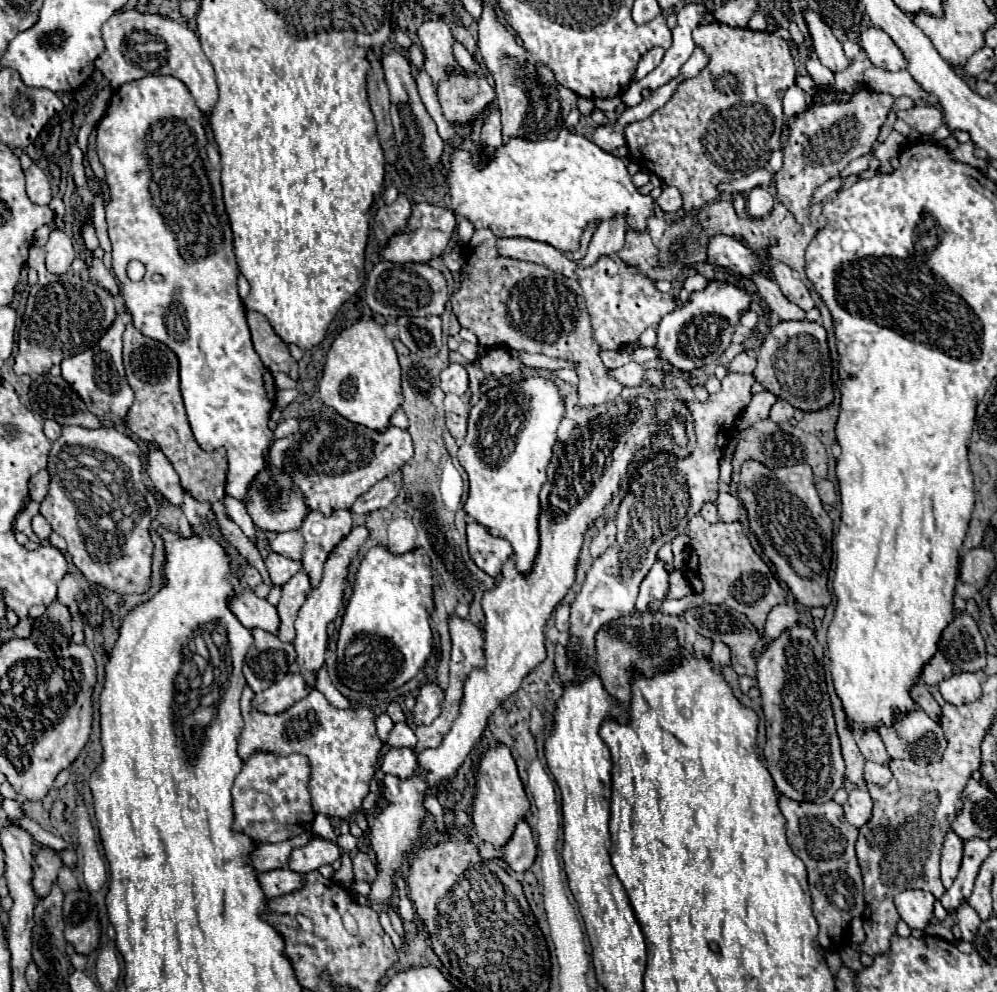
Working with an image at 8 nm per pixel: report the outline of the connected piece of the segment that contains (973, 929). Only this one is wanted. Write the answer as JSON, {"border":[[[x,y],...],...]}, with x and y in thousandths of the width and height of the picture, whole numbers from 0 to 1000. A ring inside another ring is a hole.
{"border":[[[970,909],[964,913],[964,917],[960,917],[960,931],[964,935],[966,948],[972,950],[972,952],[976,952],[978,942],[980,942],[982,931],[984,931],[984,925],[982,925],[982,921]]]}

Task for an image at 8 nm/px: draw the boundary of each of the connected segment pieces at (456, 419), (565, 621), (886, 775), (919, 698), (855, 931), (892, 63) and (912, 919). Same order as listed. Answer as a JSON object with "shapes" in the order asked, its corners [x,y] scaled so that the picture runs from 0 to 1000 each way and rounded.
{"shapes":[[[[452,415],[446,421],[448,421],[448,431],[450,431],[452,440],[456,442],[458,448],[462,448],[464,442],[466,442],[466,433],[468,433],[468,421],[466,419],[458,419],[458,417],[452,417]]],[[[561,609],[557,615],[557,631],[563,637],[571,635],[571,611],[569,609]]],[[[878,768],[868,770],[868,788],[888,792],[894,786],[894,776],[890,772],[880,772]]],[[[926,690],[916,692],[914,700],[916,700],[916,706],[922,710],[922,714],[932,720],[932,724],[936,724],[936,726],[944,724],[944,712],[938,708],[938,704],[932,700],[932,696]]],[[[857,925],[853,930],[853,944],[856,951],[865,951],[868,948],[866,928],[864,925]]],[[[872,28],[864,32],[864,48],[870,52],[872,60],[886,71],[908,71],[910,69],[910,58],[902,50],[902,46],[888,34],[884,28]]],[[[906,897],[898,905],[898,913],[912,935],[928,935],[936,927],[938,903],[926,897]]]]}

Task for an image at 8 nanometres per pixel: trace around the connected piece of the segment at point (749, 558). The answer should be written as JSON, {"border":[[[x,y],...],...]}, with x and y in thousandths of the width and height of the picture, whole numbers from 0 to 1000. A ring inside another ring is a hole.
{"border":[[[703,518],[695,520],[687,538],[693,542],[693,560],[691,560],[691,567],[689,567],[689,583],[695,591],[695,595],[705,601],[711,609],[729,609],[733,611],[735,615],[739,617],[745,617],[749,619],[749,623],[759,631],[763,643],[765,643],[765,631],[767,631],[767,623],[771,619],[771,615],[779,609],[787,609],[787,595],[781,591],[779,583],[775,581],[773,573],[763,565],[763,560],[755,554],[753,550],[753,544],[751,540],[747,538],[745,534],[745,528],[743,526],[733,526],[733,528],[727,528],[727,526],[719,526],[719,528],[711,528],[705,524]]]}

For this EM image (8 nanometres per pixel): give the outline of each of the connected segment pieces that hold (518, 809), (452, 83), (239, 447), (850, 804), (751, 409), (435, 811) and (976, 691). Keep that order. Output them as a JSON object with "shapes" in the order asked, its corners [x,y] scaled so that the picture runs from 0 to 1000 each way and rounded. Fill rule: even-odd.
{"shapes":[[[[501,750],[486,758],[480,780],[478,780],[478,800],[474,806],[474,831],[480,847],[494,851],[496,857],[503,857],[517,839],[517,831],[527,825],[531,819],[531,804],[519,780],[517,766],[509,752]]],[[[466,73],[454,75],[454,79],[440,87],[438,95],[452,125],[474,125],[498,97],[486,79],[468,77]]],[[[145,77],[141,81],[129,83],[121,89],[115,91],[109,109],[105,113],[105,117],[99,121],[97,125],[97,155],[99,161],[105,169],[107,175],[107,188],[111,194],[111,204],[105,208],[107,212],[107,226],[109,226],[109,240],[113,246],[113,274],[117,278],[117,282],[121,284],[121,296],[125,300],[125,306],[133,319],[133,329],[153,341],[159,343],[163,347],[168,347],[180,361],[180,369],[182,369],[182,395],[184,395],[184,403],[186,403],[186,411],[188,411],[188,419],[192,425],[192,433],[196,444],[200,446],[200,450],[204,454],[216,454],[216,452],[226,452],[228,454],[228,464],[230,464],[230,472],[228,472],[228,492],[226,496],[238,504],[246,506],[246,494],[250,492],[250,486],[254,484],[254,478],[258,478],[258,474],[264,474],[266,470],[266,462],[264,456],[274,448],[272,440],[274,435],[268,431],[270,425],[270,417],[276,409],[276,387],[274,387],[274,379],[270,373],[266,373],[260,357],[254,353],[252,347],[252,337],[250,337],[250,329],[246,323],[246,308],[242,304],[240,292],[238,292],[238,278],[240,278],[240,270],[238,270],[238,262],[234,256],[234,236],[232,236],[232,228],[230,228],[230,218],[226,214],[226,206],[224,206],[224,198],[222,198],[222,163],[220,163],[220,153],[216,151],[216,147],[208,141],[206,135],[206,127],[204,127],[204,115],[198,111],[196,101],[190,93],[190,89],[174,79],[174,77]],[[131,262],[139,262],[145,266],[145,278],[139,284],[131,284],[125,276],[125,270]]],[[[856,794],[852,798],[852,806],[846,810],[846,817],[848,817],[850,827],[858,835],[864,835],[874,827],[874,813],[876,813],[876,808],[874,808],[872,798],[864,796],[864,794]]],[[[763,395],[763,397],[755,397],[755,403],[751,405],[751,409],[741,417],[737,429],[739,433],[747,433],[751,429],[755,429],[757,425],[765,423],[771,419],[771,413],[775,409],[775,405],[779,405],[779,399],[773,395]]],[[[428,802],[428,804],[424,806],[424,815],[438,827],[438,833],[444,837],[444,835],[446,835],[446,831],[444,831],[444,815],[442,815],[442,810],[438,808],[438,804]]],[[[958,679],[942,690],[942,698],[952,710],[972,710],[984,704],[984,688],[978,679]]]]}

